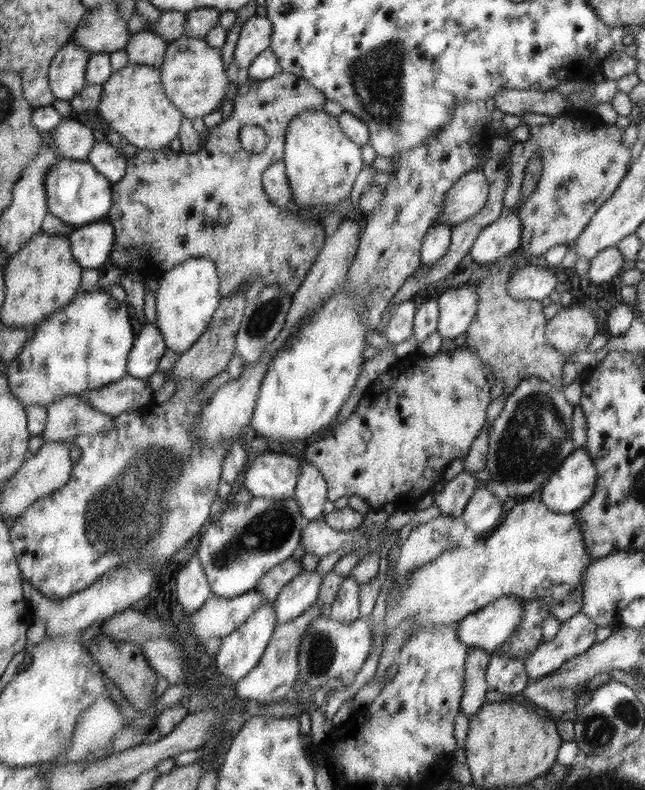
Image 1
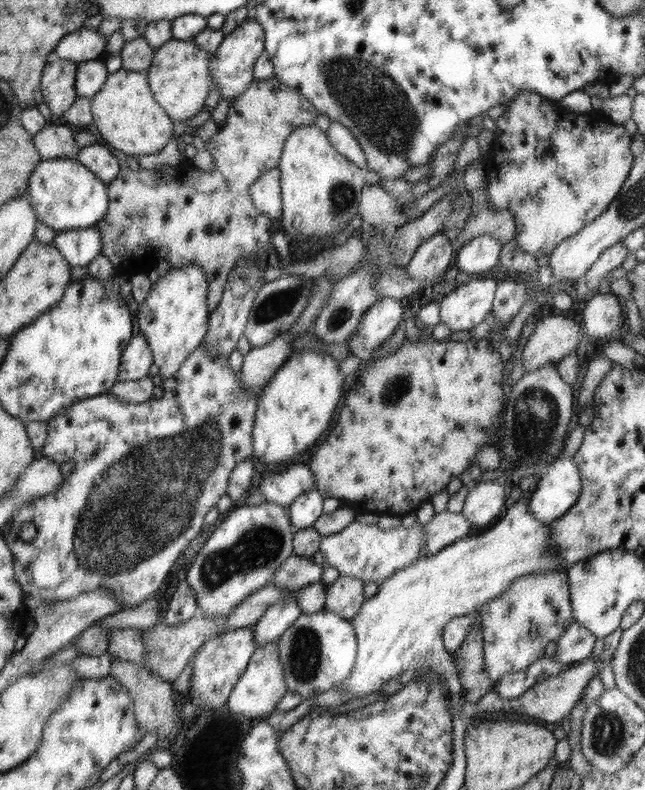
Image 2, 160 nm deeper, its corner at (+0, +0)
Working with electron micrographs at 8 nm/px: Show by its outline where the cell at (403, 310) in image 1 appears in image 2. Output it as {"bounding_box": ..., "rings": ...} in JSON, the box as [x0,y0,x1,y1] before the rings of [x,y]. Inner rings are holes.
{"bounding_box":[348,297,403,364],"rings":[[[383,297],[363,316],[358,331],[348,338],[349,355],[357,356],[364,364],[385,340],[403,326],[401,301]]]}

